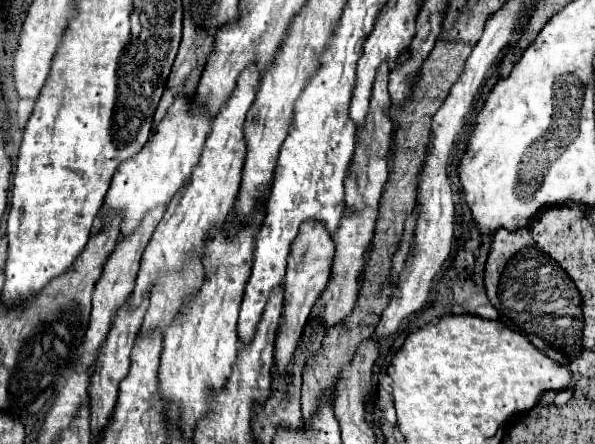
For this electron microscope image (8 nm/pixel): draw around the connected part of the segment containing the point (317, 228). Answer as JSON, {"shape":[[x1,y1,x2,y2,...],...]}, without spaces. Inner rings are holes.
{"shape":[[306,222,300,226,300,234,292,244,292,254,288,256,288,270,284,278,284,308,282,308,282,320,276,334,276,348,274,348,274,372,284,378,284,370,290,364,294,350,298,346,298,340,302,336,302,328,308,320,308,314,320,294,326,288,330,266,334,258,334,242,328,236,324,224,320,222]]}

